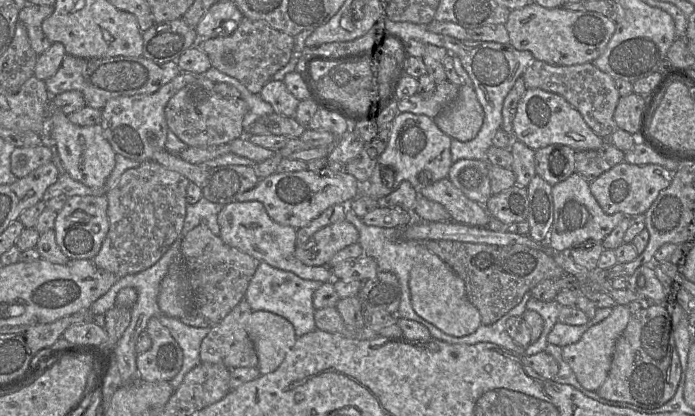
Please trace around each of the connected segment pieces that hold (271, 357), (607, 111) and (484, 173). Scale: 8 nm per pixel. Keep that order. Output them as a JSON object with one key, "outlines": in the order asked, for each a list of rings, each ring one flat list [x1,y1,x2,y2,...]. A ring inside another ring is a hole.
{"outlines":[[[252,311,246,331,258,357,260,375,275,371,296,342,293,325,269,311]],[[534,60,523,74,526,89,538,88,562,96,583,117,586,124,601,138,609,139,617,129,613,115,620,99,614,79,607,73,598,69,593,62,571,66,551,65,540,60]],[[461,159,453,162,447,179,470,200,483,206,492,196,488,160]]]}

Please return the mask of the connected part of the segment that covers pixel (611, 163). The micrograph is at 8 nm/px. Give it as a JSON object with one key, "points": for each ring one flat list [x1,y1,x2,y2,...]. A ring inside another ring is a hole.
{"points":[[605,140,601,148,575,152,575,171,591,183,604,172,624,161,624,152]]}

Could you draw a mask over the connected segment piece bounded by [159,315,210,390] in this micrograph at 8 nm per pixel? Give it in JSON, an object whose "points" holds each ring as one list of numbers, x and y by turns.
{"points":[[165,315,159,316,161,324,166,327,183,351,183,364,178,374,170,380,173,389,177,389,185,375,199,365,200,345,204,337,210,332,209,327,198,328,182,323,179,319]]}

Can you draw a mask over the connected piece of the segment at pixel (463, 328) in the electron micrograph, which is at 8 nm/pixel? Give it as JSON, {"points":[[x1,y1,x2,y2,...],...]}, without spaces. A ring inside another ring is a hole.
{"points":[[425,245,414,260,409,288,414,311,448,335,466,336,482,324,478,309,467,298,464,281]]}

